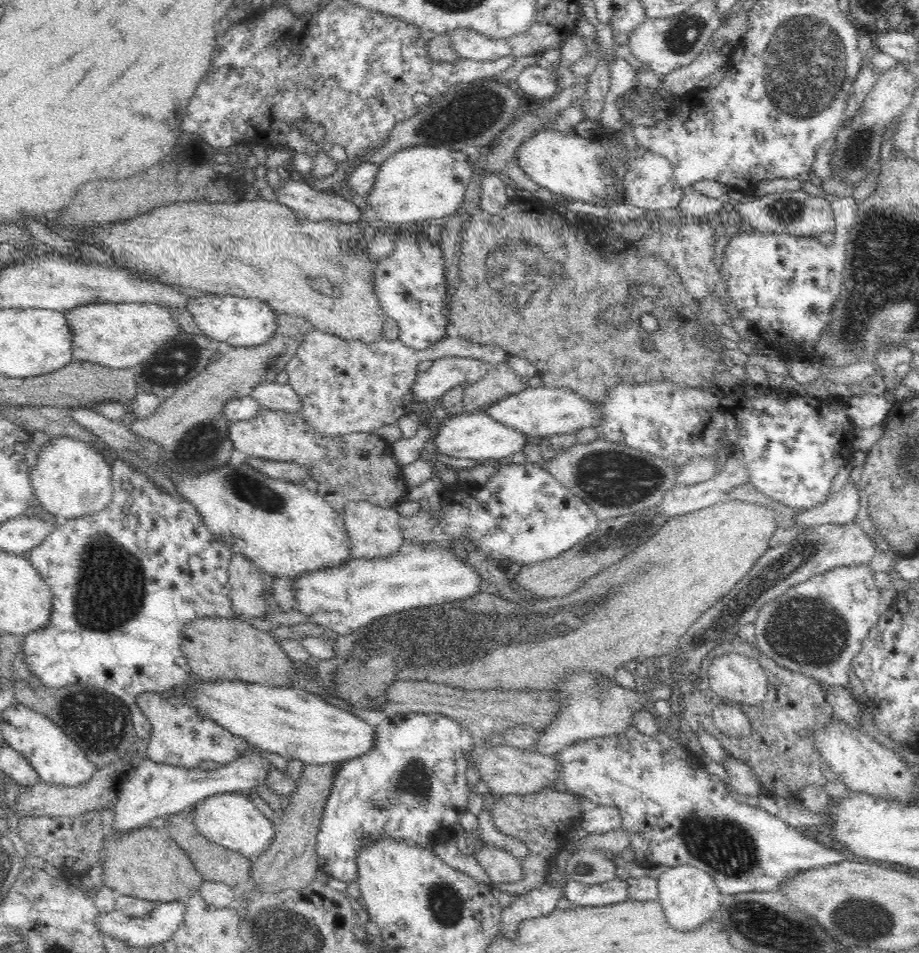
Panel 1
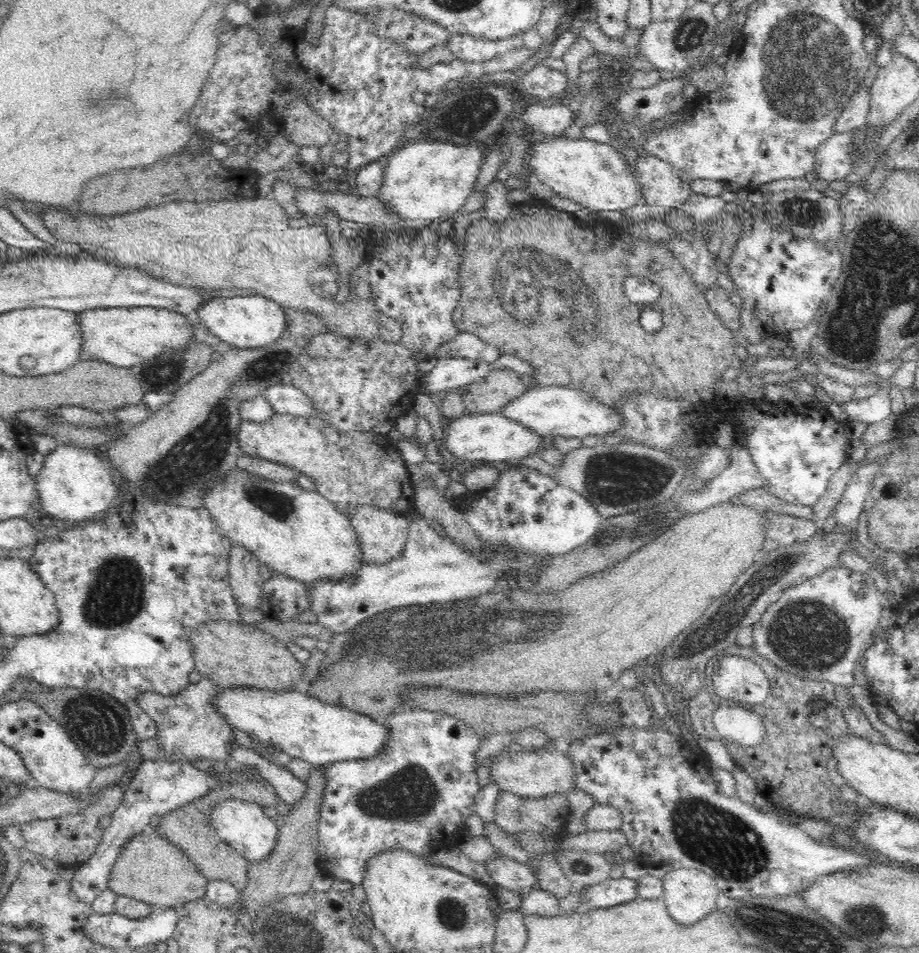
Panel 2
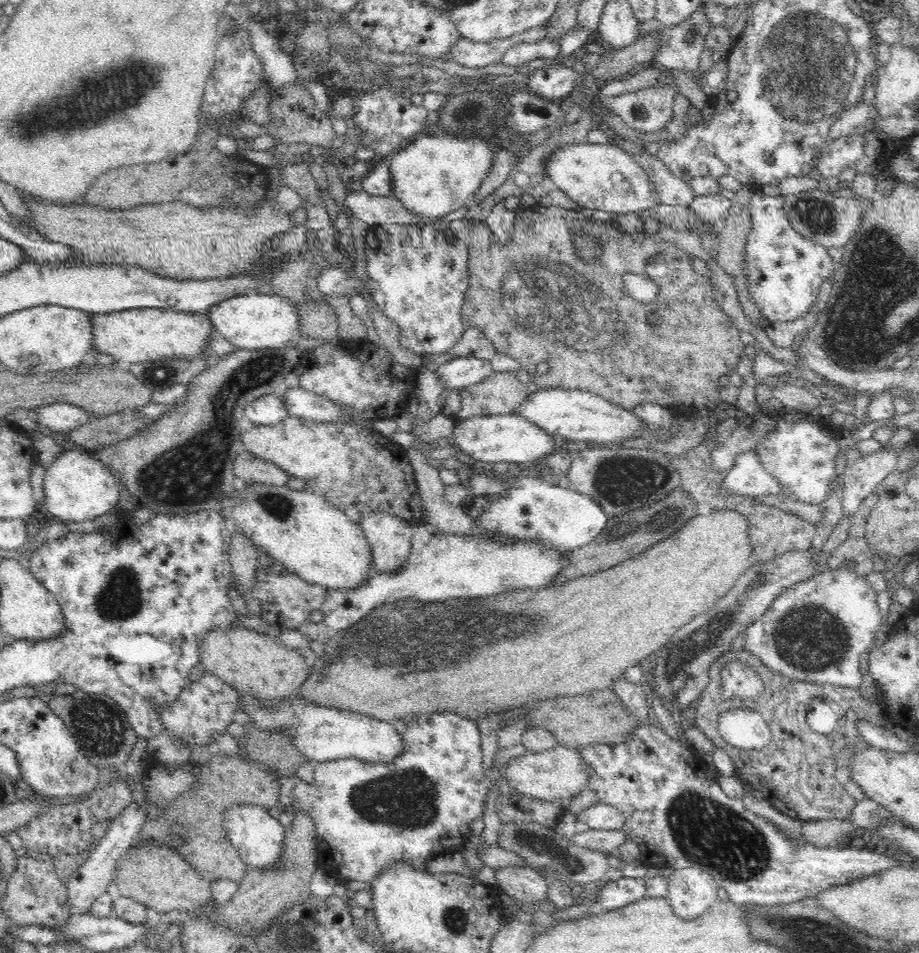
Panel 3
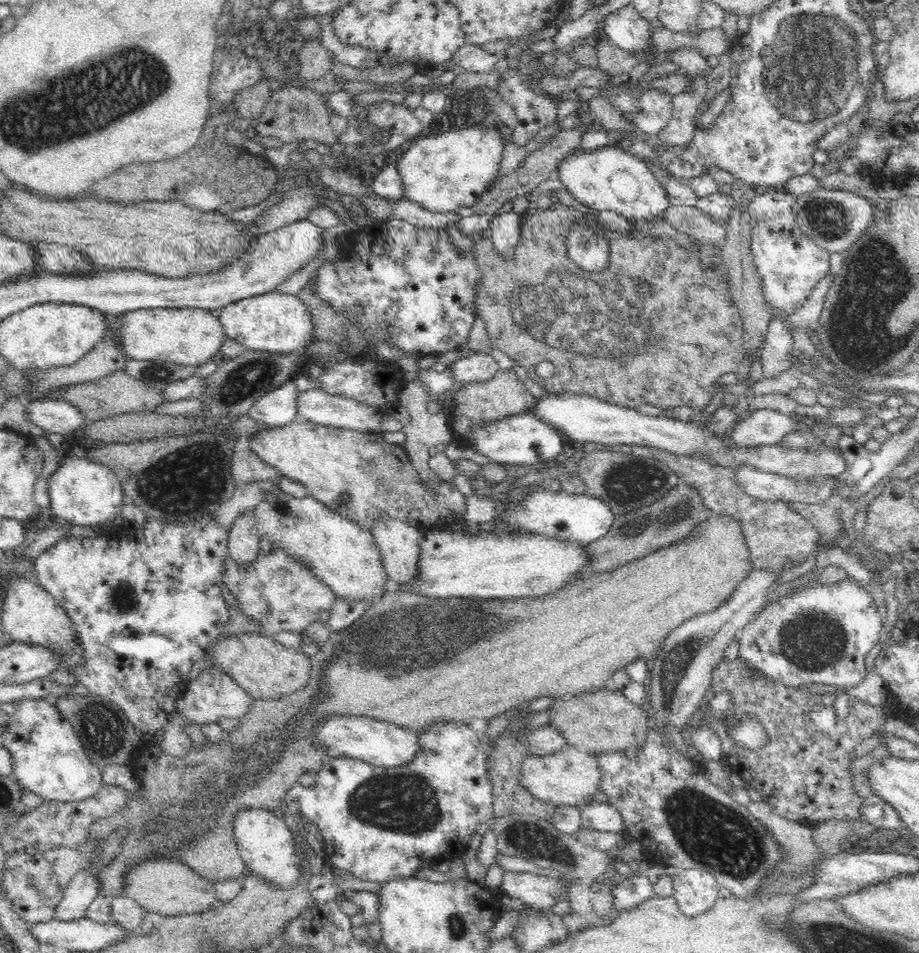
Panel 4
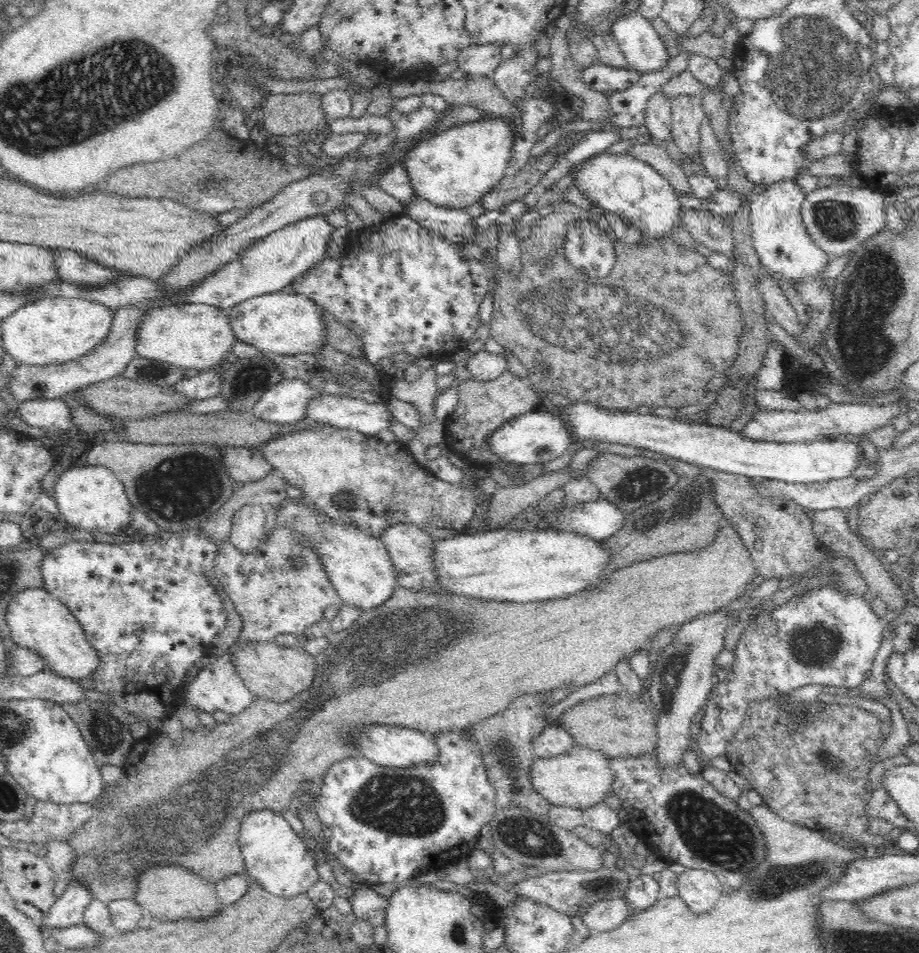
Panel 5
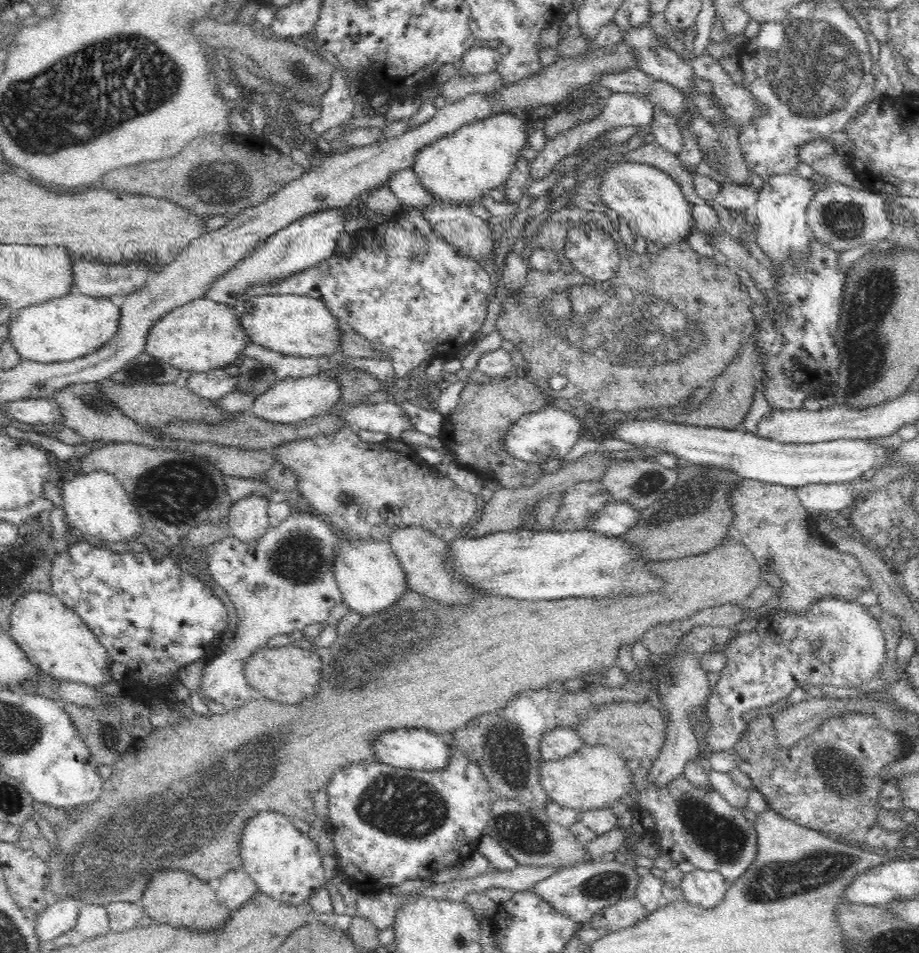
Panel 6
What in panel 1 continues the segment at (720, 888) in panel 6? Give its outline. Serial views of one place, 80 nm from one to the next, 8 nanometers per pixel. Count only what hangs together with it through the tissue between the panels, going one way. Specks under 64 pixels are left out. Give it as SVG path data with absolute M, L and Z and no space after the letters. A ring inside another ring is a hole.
M692 865L670 867L657 879L658 898L668 924L680 932L692 932L718 915L724 895L714 879L704 870Z

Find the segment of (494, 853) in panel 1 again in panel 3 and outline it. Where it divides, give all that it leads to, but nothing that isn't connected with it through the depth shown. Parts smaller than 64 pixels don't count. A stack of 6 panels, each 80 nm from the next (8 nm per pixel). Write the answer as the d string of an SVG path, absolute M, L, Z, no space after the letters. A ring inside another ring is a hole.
M509 866L495 870L497 884L504 893L522 903L538 906L549 899L546 879L530 867Z

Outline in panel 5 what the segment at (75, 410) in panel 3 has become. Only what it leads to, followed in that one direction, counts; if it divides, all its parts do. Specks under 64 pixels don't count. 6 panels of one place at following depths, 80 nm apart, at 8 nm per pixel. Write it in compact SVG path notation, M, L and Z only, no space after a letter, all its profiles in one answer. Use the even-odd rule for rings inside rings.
M64 398L32 399L22 401L18 407L18 416L30 426L42 428L47 432L60 433L73 428L73 415Z

